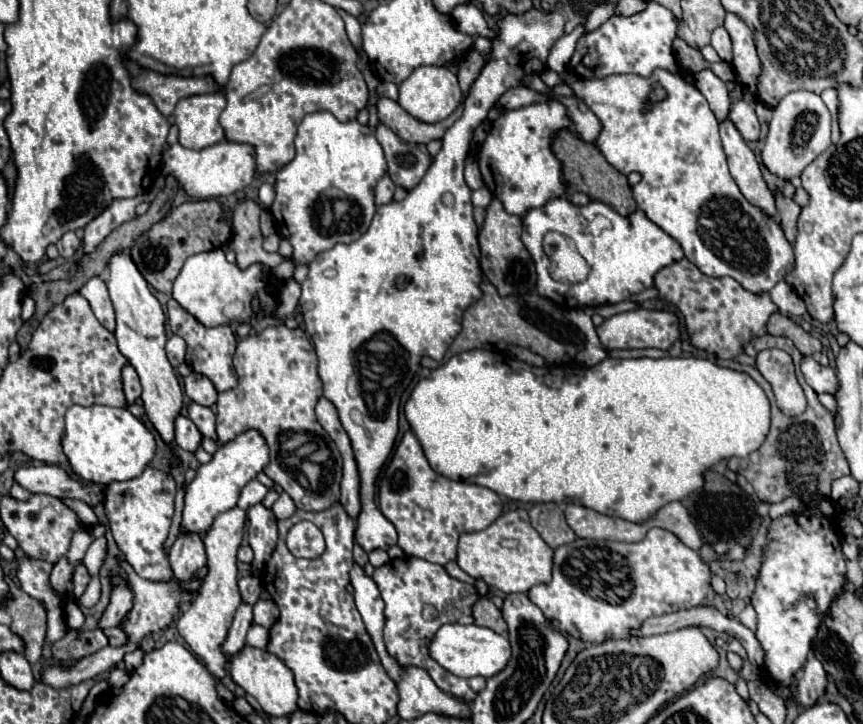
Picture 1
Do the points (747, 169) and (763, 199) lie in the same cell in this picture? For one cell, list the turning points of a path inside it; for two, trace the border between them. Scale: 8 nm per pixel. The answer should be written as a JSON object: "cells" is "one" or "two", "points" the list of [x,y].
{"cells":"one","points":[[753,185]]}

